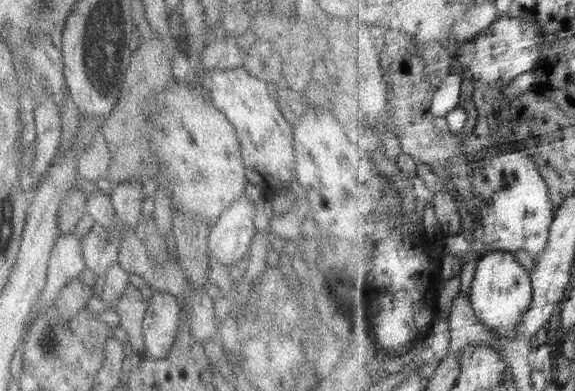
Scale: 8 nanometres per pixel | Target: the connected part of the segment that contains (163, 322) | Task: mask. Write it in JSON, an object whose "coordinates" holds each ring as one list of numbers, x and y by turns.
{"coordinates":[[164,292,146,295,146,313,143,317,142,336,143,356,146,359,160,360,167,355,173,338,179,329,182,315,177,298]]}

